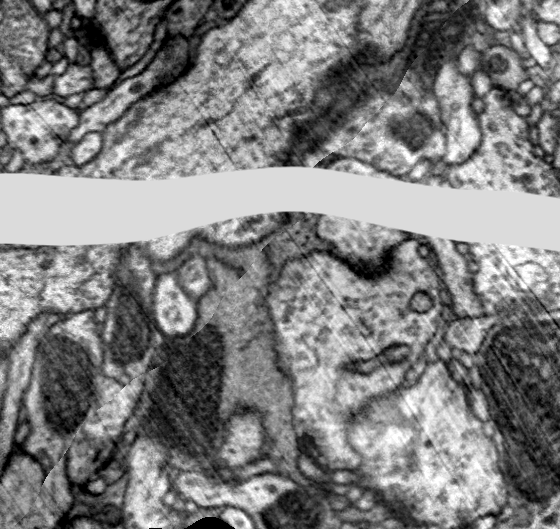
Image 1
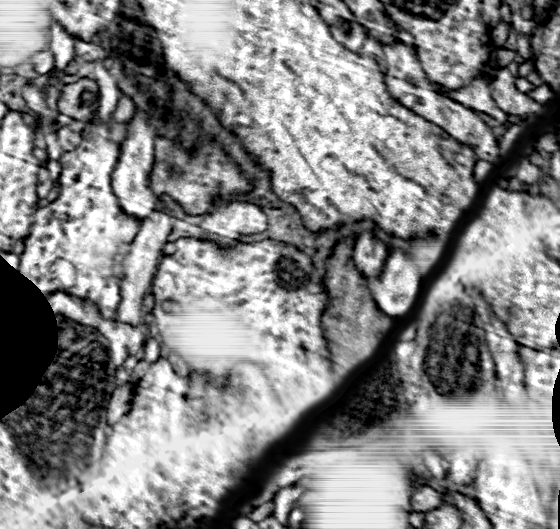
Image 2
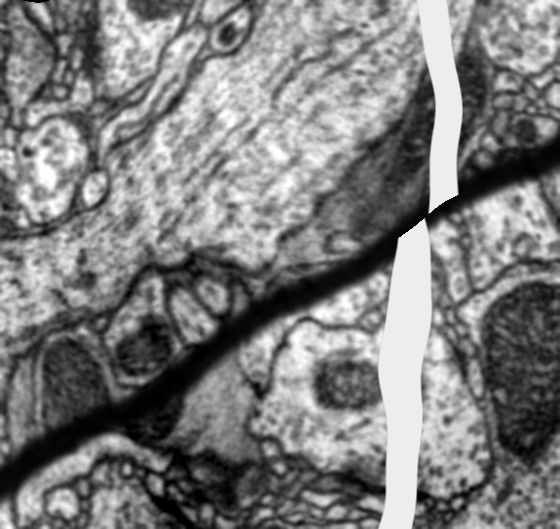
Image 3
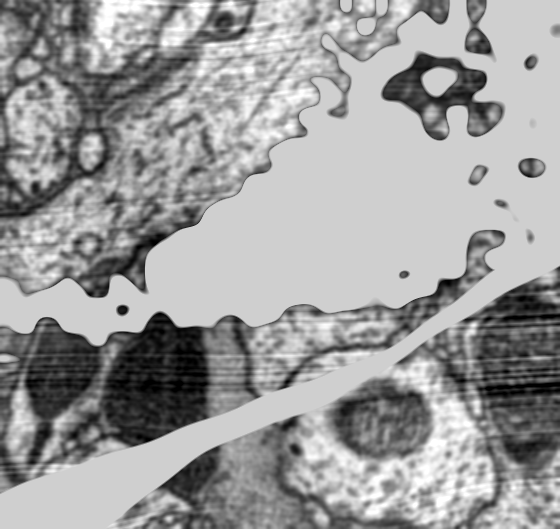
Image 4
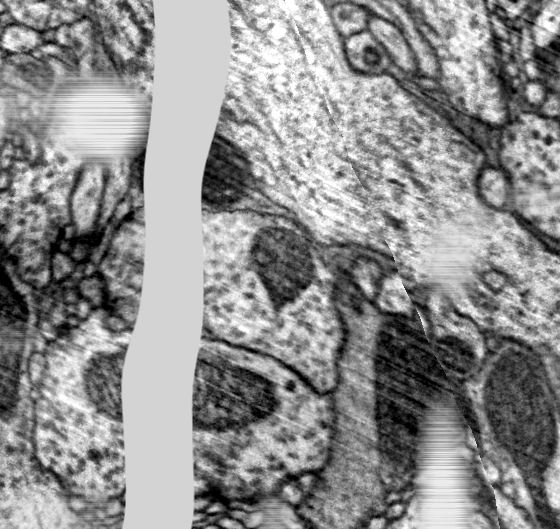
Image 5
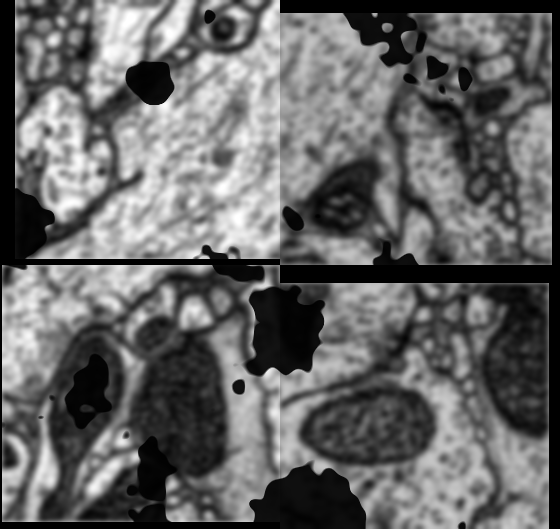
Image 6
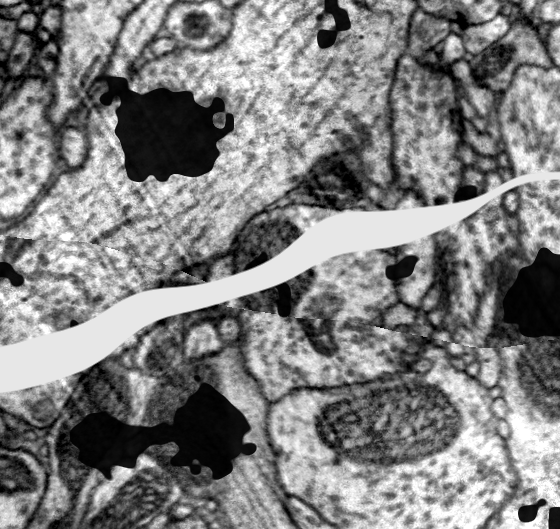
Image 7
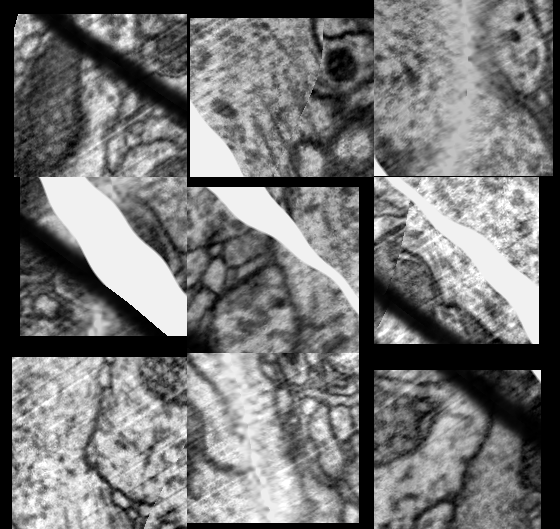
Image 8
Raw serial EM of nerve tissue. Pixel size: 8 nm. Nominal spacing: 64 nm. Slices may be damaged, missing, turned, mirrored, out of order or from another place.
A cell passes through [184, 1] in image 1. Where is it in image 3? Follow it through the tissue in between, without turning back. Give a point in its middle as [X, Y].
[220, 0]

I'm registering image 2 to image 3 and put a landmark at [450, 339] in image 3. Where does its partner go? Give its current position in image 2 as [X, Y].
[143, 366]

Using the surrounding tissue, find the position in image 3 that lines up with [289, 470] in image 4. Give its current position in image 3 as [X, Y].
[248, 425]

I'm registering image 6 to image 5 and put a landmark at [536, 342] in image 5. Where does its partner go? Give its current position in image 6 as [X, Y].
[71, 318]

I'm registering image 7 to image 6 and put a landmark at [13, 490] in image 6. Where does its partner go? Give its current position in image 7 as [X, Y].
[22, 509]

